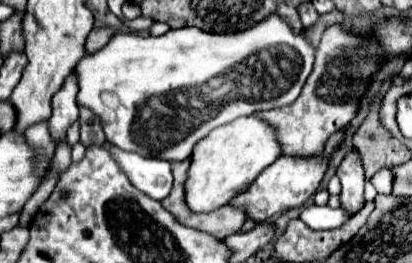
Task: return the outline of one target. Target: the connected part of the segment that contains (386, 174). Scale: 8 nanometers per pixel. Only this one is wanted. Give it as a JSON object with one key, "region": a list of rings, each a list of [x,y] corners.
{"region":[[[383,167],[381,171],[377,171],[373,177],[371,177],[371,183],[375,185],[377,193],[391,193],[393,191],[393,171],[391,167]]]}

